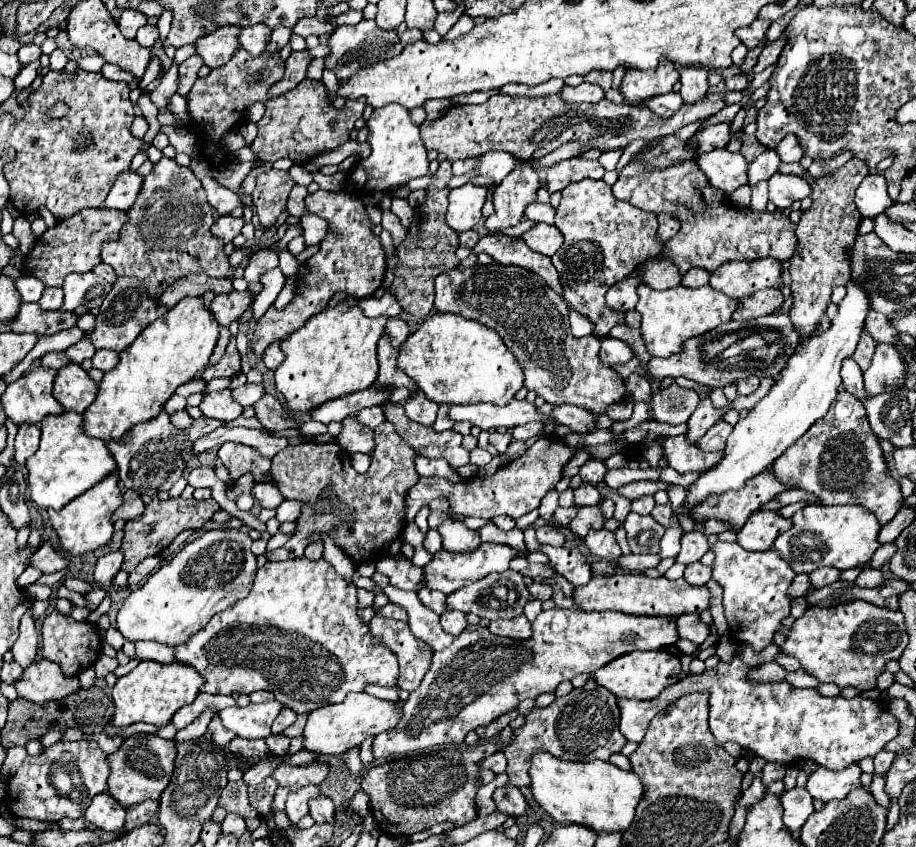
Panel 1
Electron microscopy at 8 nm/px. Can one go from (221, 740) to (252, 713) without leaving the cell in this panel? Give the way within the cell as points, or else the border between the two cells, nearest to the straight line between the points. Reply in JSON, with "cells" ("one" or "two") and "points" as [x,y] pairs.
{"cells":"two","points":[[217,714],[219,715],[219,718],[221,718],[223,726],[225,726],[225,728],[229,729],[231,732],[237,734],[237,737]]}

